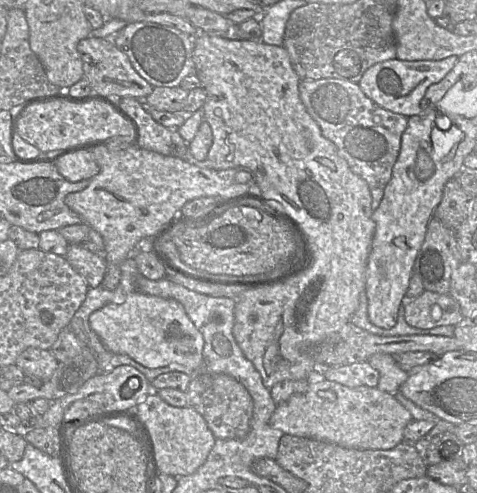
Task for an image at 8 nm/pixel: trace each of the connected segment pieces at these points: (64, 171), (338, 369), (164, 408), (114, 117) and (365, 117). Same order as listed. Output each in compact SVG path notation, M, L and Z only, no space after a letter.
M90 150L64 153L56 158L55 164L58 172L69 182L90 180L100 171Z
M357 362L349 365L323 367L321 370L326 380L355 388L361 386L377 387L379 372L369 362Z
M149 393L132 413L143 424L152 439L160 473L182 477L196 472L207 460L216 437L203 416L192 407L174 407L158 394Z
M56 99L35 103L27 107L15 122L19 136L41 152L70 151L96 141L111 138L119 141L130 140L134 136L132 125L110 105L99 101L73 103L64 99Z
M326 78L301 80L299 93L307 112L319 125L322 135L335 144L350 169L365 180L371 189L385 189L391 180L393 167L400 153L402 135L408 126L408 118L377 105L362 92L357 83Z

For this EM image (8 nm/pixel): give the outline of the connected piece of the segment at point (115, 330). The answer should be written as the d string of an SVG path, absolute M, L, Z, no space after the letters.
M139 291L127 295L122 303L109 303L89 316L89 325L107 350L124 354L147 368L171 363L202 370L204 338L175 299L165 299Z

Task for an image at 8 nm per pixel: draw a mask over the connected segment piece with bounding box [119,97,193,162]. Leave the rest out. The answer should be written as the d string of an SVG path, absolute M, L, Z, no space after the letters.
M134 97L119 99L121 108L136 122L139 128L138 146L140 148L172 156L191 162L189 142L185 141L177 129L169 129L156 122Z

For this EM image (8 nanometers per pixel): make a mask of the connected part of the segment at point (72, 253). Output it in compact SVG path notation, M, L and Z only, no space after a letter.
M69 245L66 259L73 269L86 281L89 288L101 285L106 274L106 259L77 245Z

